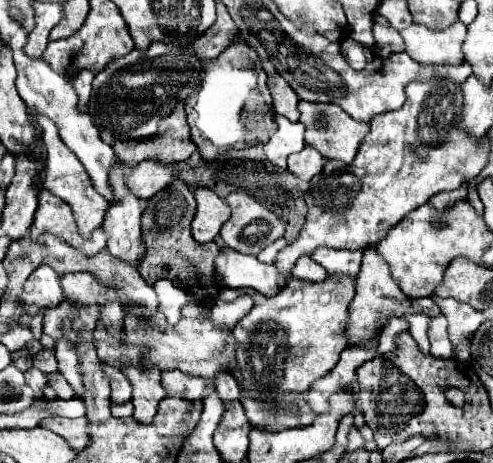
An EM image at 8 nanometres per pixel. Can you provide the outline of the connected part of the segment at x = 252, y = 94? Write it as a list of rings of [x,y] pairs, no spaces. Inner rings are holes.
[[[233,43],[216,60],[202,63],[202,67],[206,73],[202,75],[200,87],[186,99],[186,107],[196,113],[194,115],[192,111],[186,111],[188,125],[192,129],[192,141],[198,147],[202,159],[214,161],[220,155],[218,147],[248,149],[256,143],[266,143],[274,135],[276,125],[272,97],[266,87],[266,73],[260,67],[255,51],[245,43]],[[200,133],[208,141],[202,139]]]

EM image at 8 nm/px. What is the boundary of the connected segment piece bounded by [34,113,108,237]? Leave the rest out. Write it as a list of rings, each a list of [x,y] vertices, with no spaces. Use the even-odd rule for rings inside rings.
[[[34,113],[34,119],[36,119],[36,123],[38,123],[40,131],[42,131],[40,141],[46,147],[46,159],[44,159],[44,163],[46,163],[46,167],[44,167],[46,177],[44,177],[44,187],[50,193],[54,193],[60,199],[64,199],[74,209],[74,217],[78,221],[78,229],[80,229],[82,237],[90,237],[90,233],[96,227],[102,225],[108,201],[94,189],[94,185],[90,181],[90,175],[86,173],[86,169],[82,167],[82,163],[78,161],[78,157],[62,143],[62,139],[58,135],[58,127],[54,125],[54,121],[50,117],[40,115],[40,113]]]

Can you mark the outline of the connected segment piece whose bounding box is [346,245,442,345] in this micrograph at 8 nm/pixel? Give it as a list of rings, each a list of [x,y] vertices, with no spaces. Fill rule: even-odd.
[[[368,245],[364,249],[364,257],[362,257],[362,267],[360,273],[356,275],[356,295],[350,303],[350,321],[348,321],[348,341],[360,343],[364,339],[370,339],[376,331],[378,325],[384,325],[386,319],[390,317],[402,317],[402,313],[424,313],[428,317],[438,317],[442,315],[440,307],[434,303],[432,297],[426,299],[410,299],[402,293],[402,289],[398,289],[396,281],[392,279],[390,273],[390,265],[386,263],[386,259],[376,251],[374,245]]]

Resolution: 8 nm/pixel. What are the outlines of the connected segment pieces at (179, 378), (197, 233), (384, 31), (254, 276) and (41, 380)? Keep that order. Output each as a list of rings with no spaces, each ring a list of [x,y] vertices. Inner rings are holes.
[[[178,369],[162,371],[162,387],[168,395],[184,395],[184,399],[194,401],[202,397],[202,393],[214,385],[214,379],[206,377],[192,377]]]
[[[198,187],[194,195],[198,207],[190,225],[192,237],[198,243],[208,243],[218,235],[220,227],[228,221],[230,207],[208,187]]]
[[[374,23],[372,31],[374,31],[374,39],[376,39],[374,53],[378,57],[388,57],[390,53],[400,53],[400,51],[406,49],[404,39],[400,37],[400,33],[396,29],[380,25],[380,23]]]
[[[232,249],[216,257],[216,271],[222,275],[226,289],[254,289],[264,297],[276,297],[282,291],[274,265],[260,263],[256,257],[234,253]]]
[[[32,367],[24,373],[24,376],[29,385],[34,385],[34,387],[36,387],[36,389],[34,389],[34,393],[38,393],[36,399],[42,399],[42,391],[40,391],[40,387],[46,383],[46,375],[44,375],[40,369]]]

